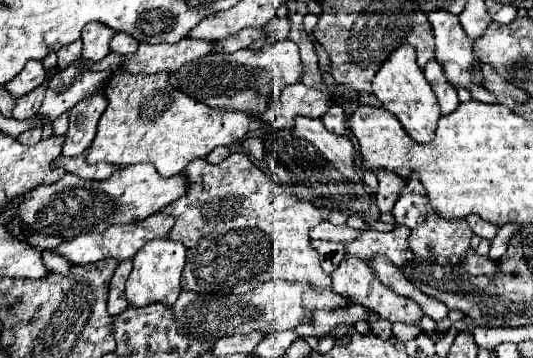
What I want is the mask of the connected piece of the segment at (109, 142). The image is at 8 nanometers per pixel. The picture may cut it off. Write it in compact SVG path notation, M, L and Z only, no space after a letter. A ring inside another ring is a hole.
M117 72L103 88L107 98L107 110L99 118L97 136L91 148L85 150L89 164L141 164L151 162L161 176L181 174L183 168L195 160L205 158L217 146L229 146L251 130L259 130L263 122L245 112L227 112L223 108L211 108L177 88L171 88L169 74L131 74Z

